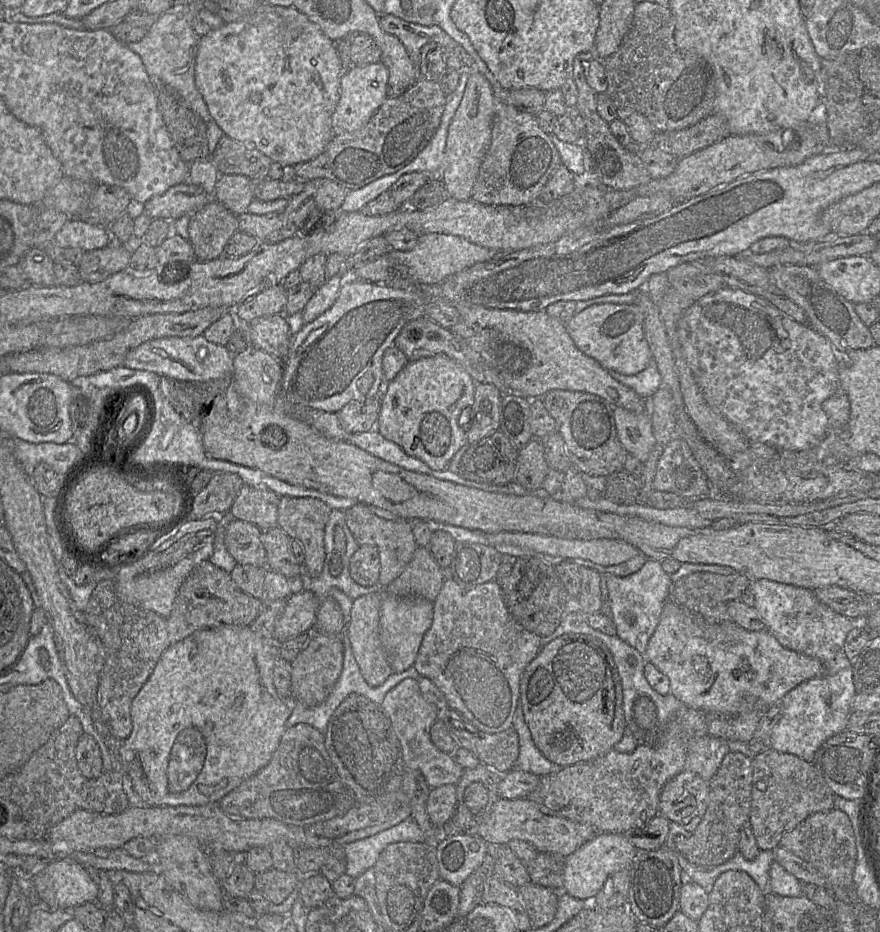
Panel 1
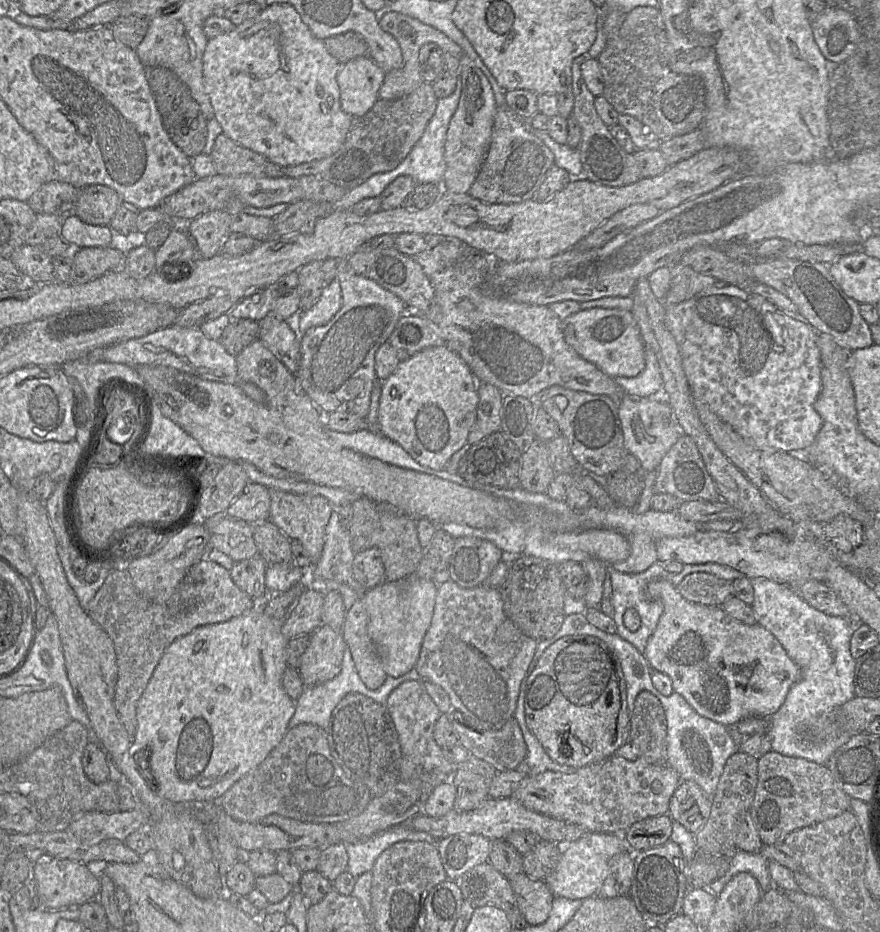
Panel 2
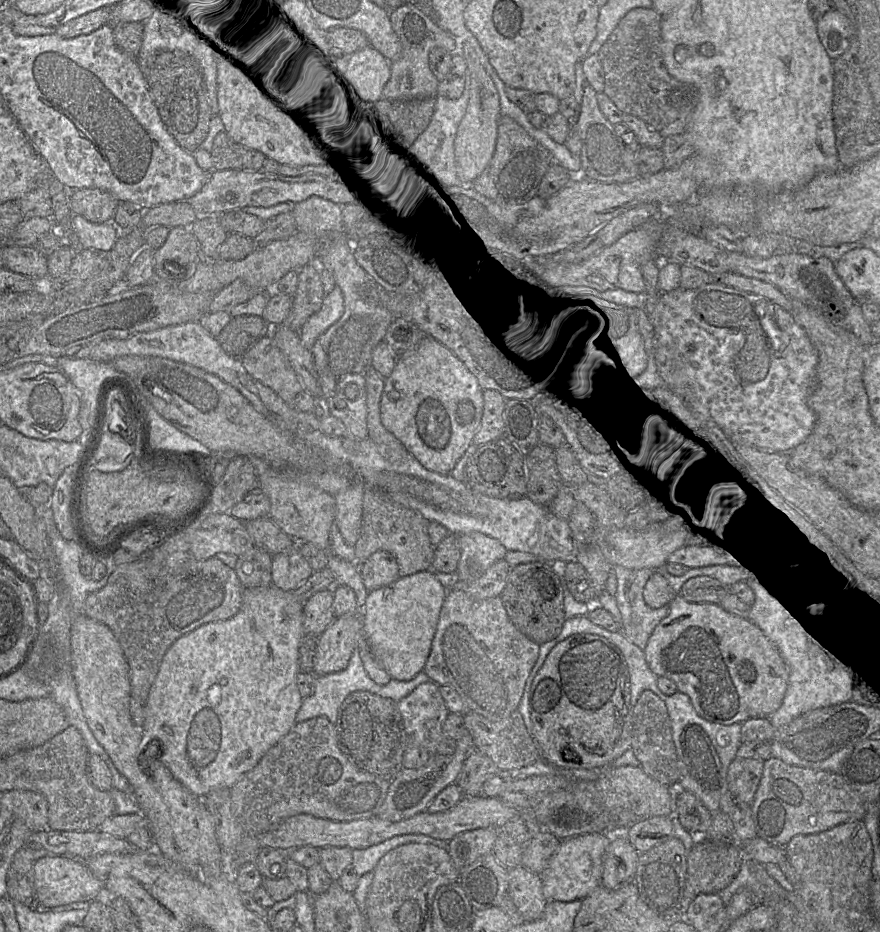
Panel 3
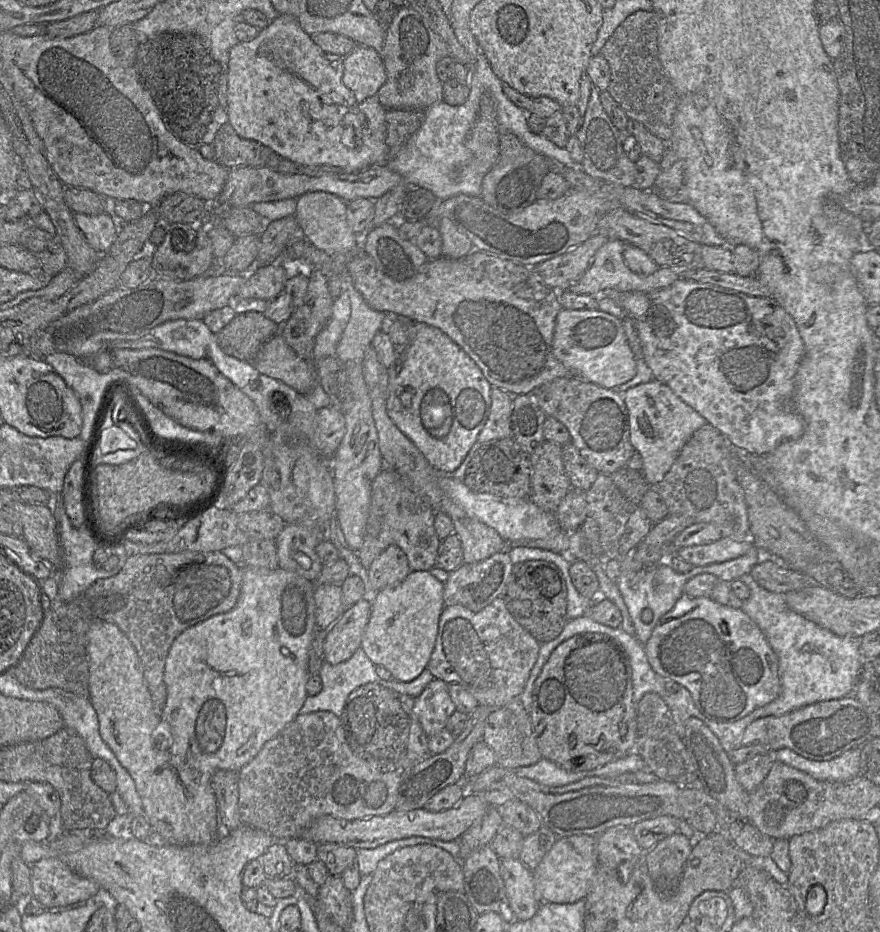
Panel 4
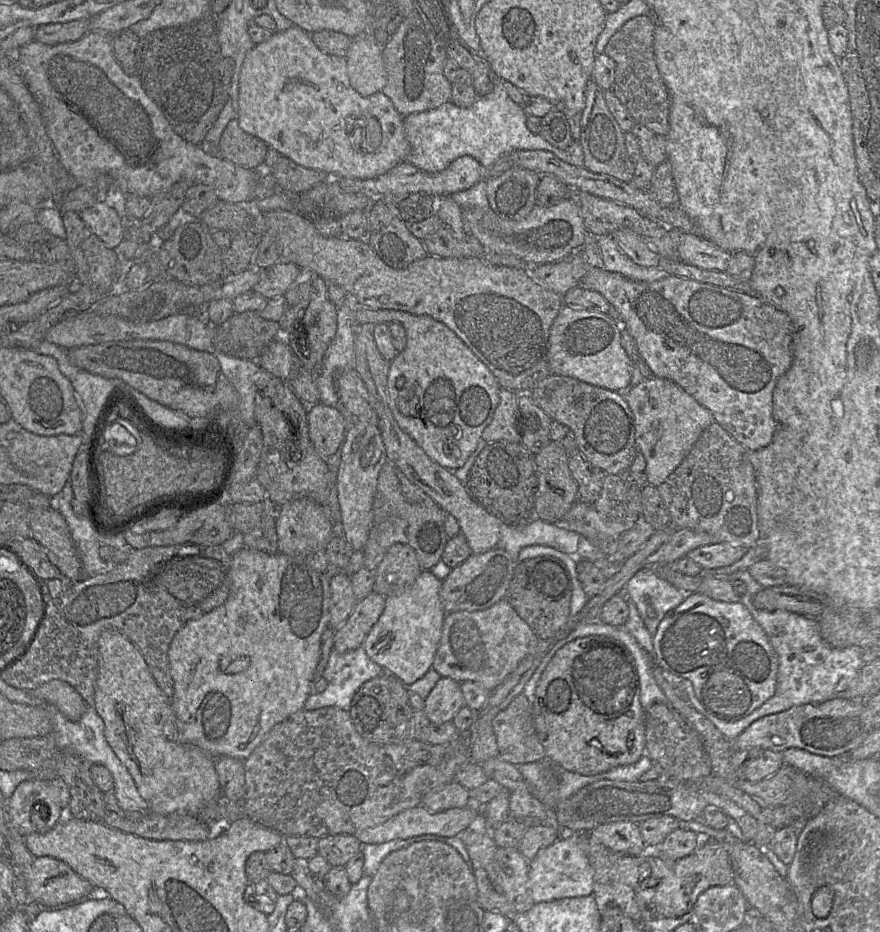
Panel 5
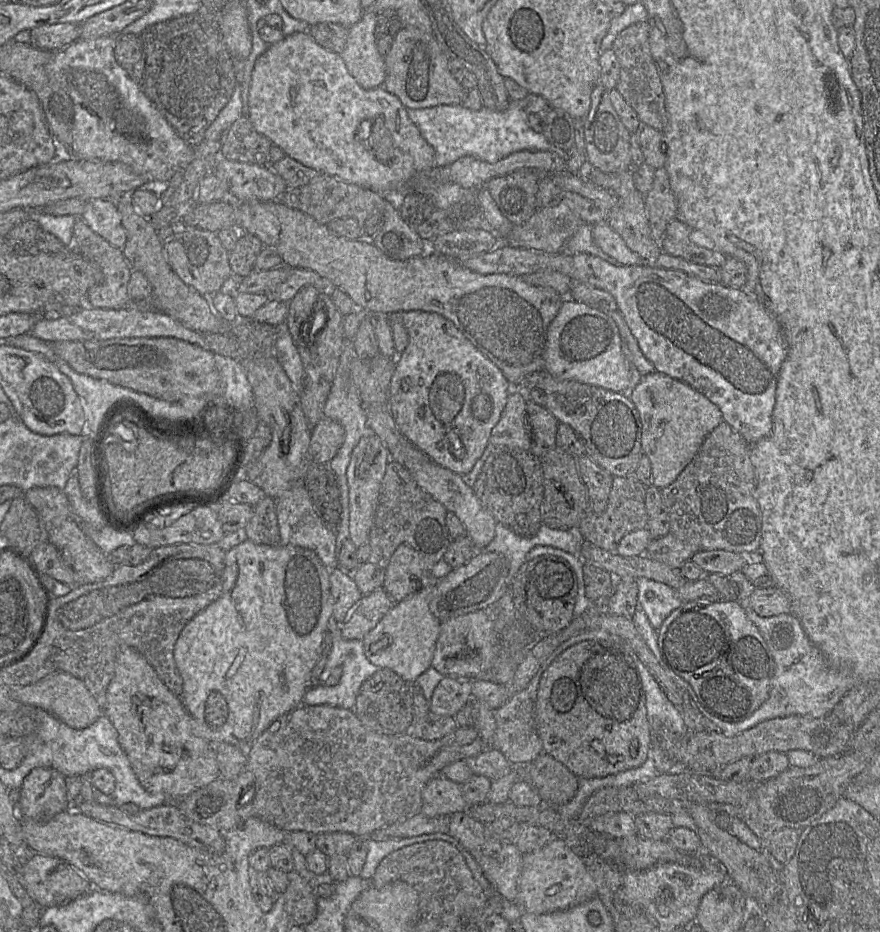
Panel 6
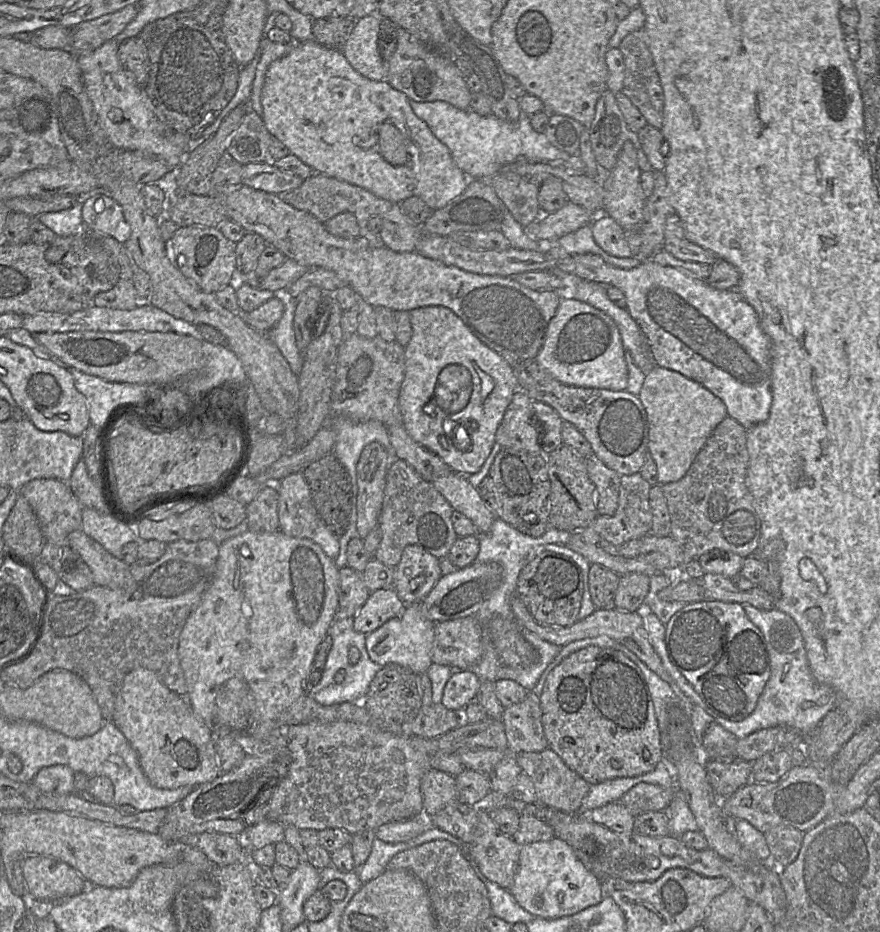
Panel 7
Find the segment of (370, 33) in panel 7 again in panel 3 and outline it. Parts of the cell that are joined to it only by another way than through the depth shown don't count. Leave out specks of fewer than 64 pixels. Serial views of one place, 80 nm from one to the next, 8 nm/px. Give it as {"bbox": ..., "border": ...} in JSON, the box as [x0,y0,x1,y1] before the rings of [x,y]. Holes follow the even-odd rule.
{"bbox":[339,49,388,107],"border":[[[365,49],[343,60],[339,83],[357,105],[373,107],[380,100],[381,88],[388,79],[388,64],[372,49]]]}

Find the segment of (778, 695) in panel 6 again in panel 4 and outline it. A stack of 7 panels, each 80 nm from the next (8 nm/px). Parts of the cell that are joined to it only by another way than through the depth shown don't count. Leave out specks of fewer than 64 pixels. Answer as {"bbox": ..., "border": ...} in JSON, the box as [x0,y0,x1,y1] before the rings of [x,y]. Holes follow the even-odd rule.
{"bbox":[699,574,864,755],"border":[[[749,574],[742,575],[738,580],[743,582],[750,591],[749,597],[742,602],[742,611],[762,631],[778,658],[781,691],[775,700],[755,709],[749,715],[735,722],[719,723],[710,719],[703,720],[699,717],[699,720],[701,720],[717,736],[721,746],[729,755],[741,746],[741,740],[745,728],[758,718],[782,716],[817,702],[853,697],[853,691],[864,662],[856,638],[836,635],[832,631],[807,620],[788,607],[785,601],[785,594],[776,594],[766,591]]]}

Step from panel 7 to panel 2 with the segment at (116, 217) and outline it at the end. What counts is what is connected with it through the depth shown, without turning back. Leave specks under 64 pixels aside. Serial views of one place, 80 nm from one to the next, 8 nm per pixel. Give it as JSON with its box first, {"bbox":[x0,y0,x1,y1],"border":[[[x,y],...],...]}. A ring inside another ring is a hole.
{"bbox":[60,213,112,248],"border":[[[73,213],[63,217],[60,236],[75,248],[109,247],[112,240],[109,226],[87,224]]]}

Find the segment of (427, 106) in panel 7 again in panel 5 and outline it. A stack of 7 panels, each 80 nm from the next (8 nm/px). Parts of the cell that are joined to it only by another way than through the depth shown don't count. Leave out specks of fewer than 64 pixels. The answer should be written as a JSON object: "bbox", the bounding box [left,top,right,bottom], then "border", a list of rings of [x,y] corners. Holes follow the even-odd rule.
{"bbox":[404,78,570,173],"border":[[[498,78],[493,91],[480,96],[469,108],[446,102],[435,109],[404,116],[404,128],[410,144],[405,162],[423,171],[436,173],[463,156],[470,156],[483,167],[489,168],[503,156],[515,151],[543,150],[570,164],[568,150],[556,148],[541,135],[530,132],[527,127],[528,115],[522,106],[509,97],[504,82]]]}

